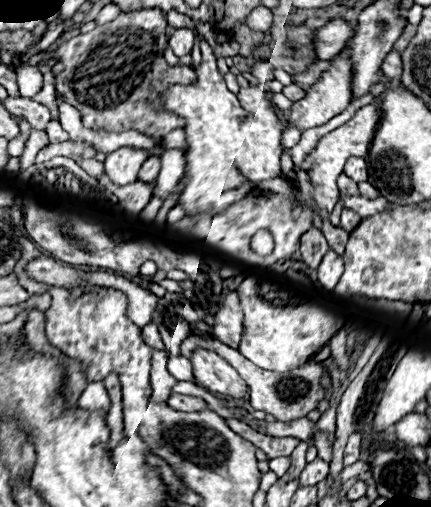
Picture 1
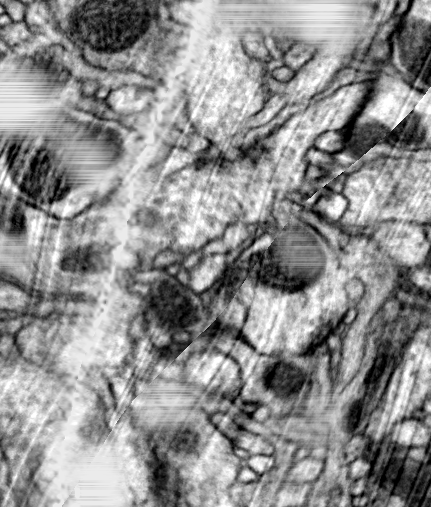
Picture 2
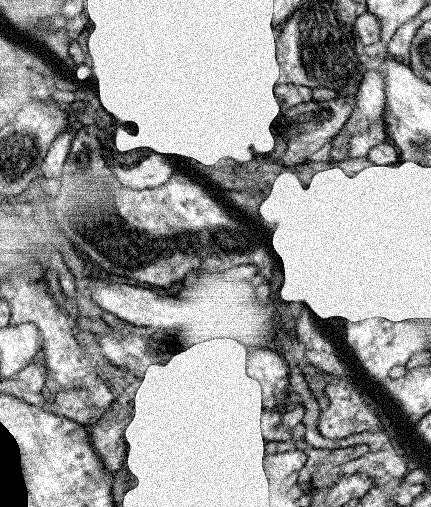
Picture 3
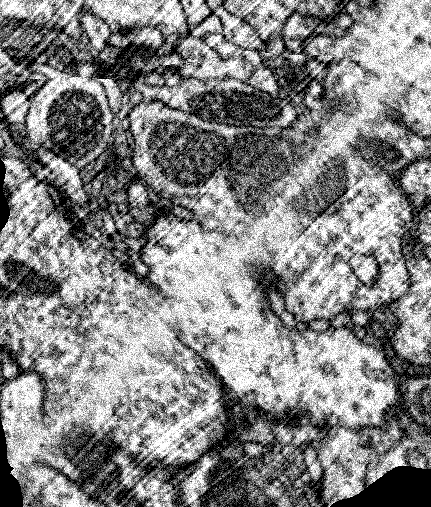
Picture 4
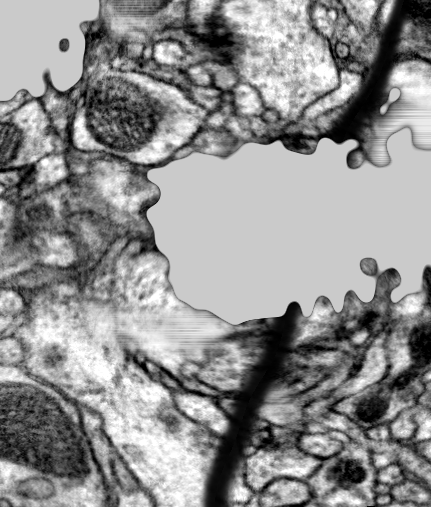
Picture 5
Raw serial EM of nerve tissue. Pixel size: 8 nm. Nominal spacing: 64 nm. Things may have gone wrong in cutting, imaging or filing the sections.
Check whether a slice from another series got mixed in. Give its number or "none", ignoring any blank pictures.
4

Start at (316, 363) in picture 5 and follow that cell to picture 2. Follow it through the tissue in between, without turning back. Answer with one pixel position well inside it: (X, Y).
(318, 401)

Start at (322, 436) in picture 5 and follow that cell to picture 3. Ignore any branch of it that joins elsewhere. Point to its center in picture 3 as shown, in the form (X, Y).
(348, 488)

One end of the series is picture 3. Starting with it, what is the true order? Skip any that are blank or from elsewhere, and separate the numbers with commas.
3, 1, 2, 5

